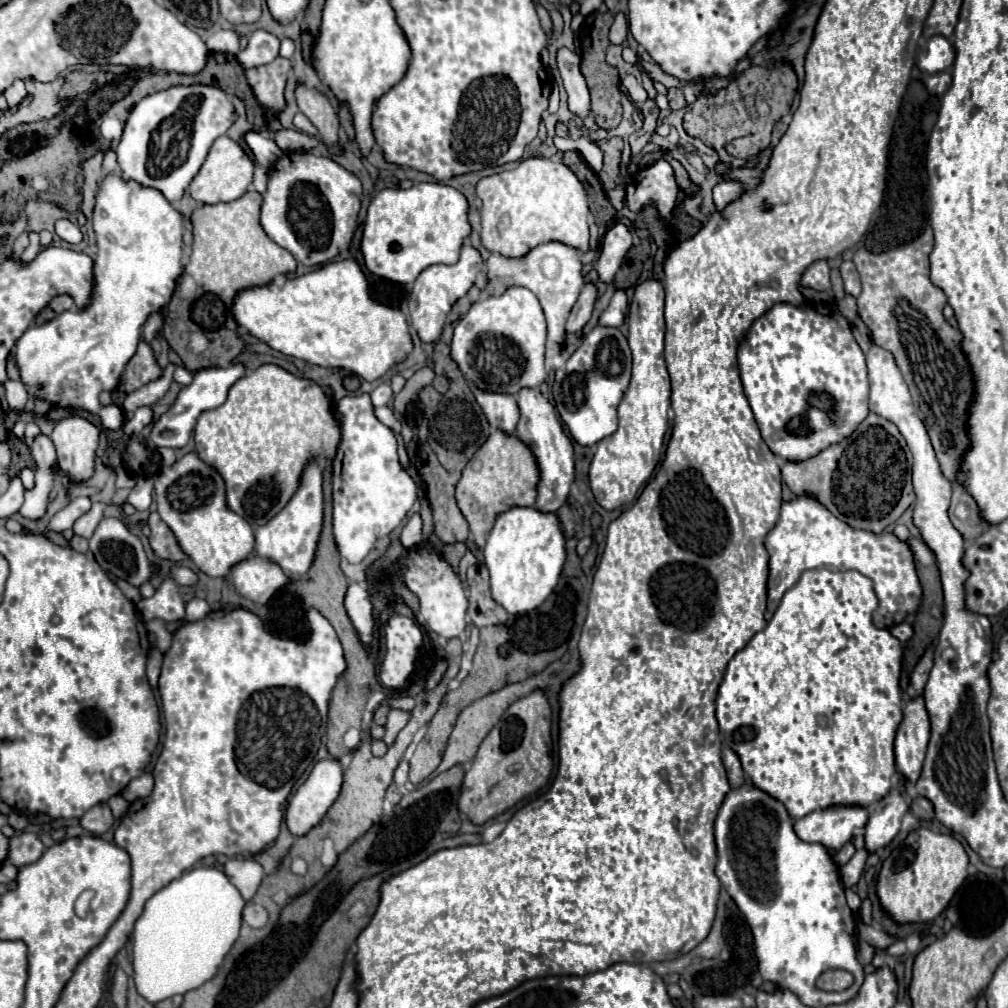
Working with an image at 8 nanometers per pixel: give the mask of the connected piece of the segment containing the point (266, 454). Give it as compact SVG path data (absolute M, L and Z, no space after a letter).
M262 365L230 387L224 405L204 411L198 417L194 441L196 455L222 475L226 483L228 509L238 513L252 527L260 527L266 525L296 493L300 471L304 469L308 459L320 455L332 459L332 455L336 453L336 443L340 443L340 431L332 413L332 405L316 383L294 377L276 365Z

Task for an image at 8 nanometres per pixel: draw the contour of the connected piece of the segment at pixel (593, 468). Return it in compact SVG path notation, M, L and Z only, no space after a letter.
M644 281L636 287L628 313L628 345L632 349L632 381L618 405L618 431L602 439L590 463L590 489L600 507L612 511L636 499L660 461L664 433L668 429L670 377L664 363L664 287L660 281Z

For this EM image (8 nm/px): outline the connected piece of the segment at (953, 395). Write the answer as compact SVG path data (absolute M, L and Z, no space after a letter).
M926 227L924 233L908 245L900 245L880 255L858 249L854 253L854 265L862 279L858 313L870 329L872 341L894 355L894 361L904 375L918 417L924 421L930 435L940 471L952 483L952 503L948 509L950 521L960 531L964 541L970 541L986 529L986 521L980 517L974 497L964 489L964 485L958 483L956 477L960 461L970 449L968 415L976 387L972 367L960 347L962 333L948 325L942 315L948 297L930 281L928 257L932 253L932 245L932 229Z

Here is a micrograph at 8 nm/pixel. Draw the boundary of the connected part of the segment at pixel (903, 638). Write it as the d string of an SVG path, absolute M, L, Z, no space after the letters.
M900 623L900 625L892 627L890 633L892 633L900 643L906 643L906 641L912 637L912 625L908 625L908 623Z

